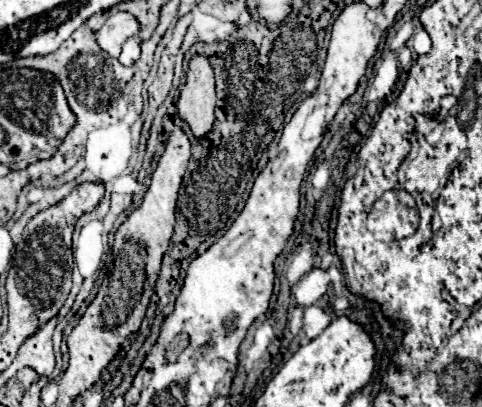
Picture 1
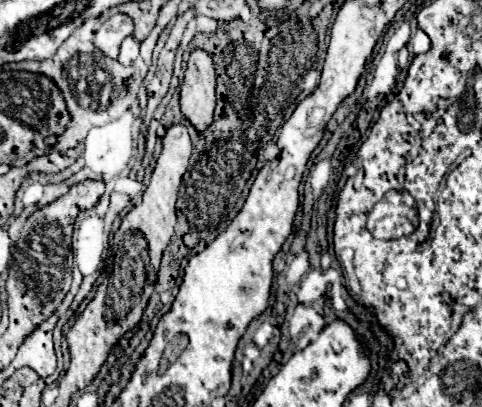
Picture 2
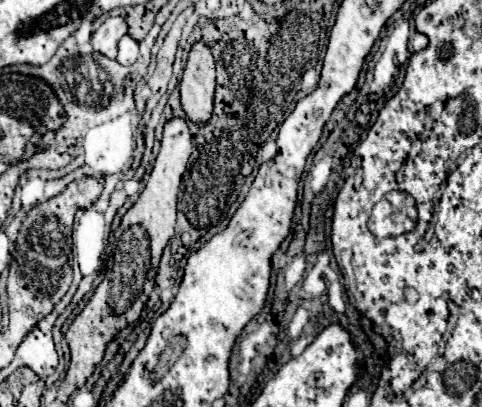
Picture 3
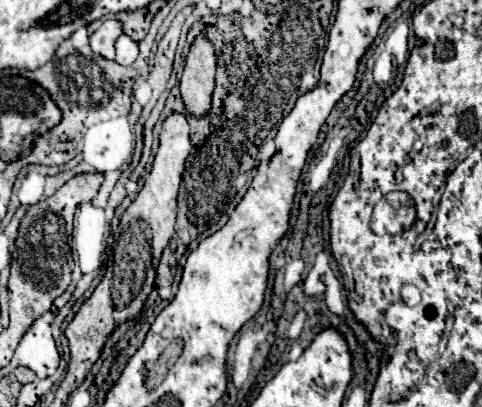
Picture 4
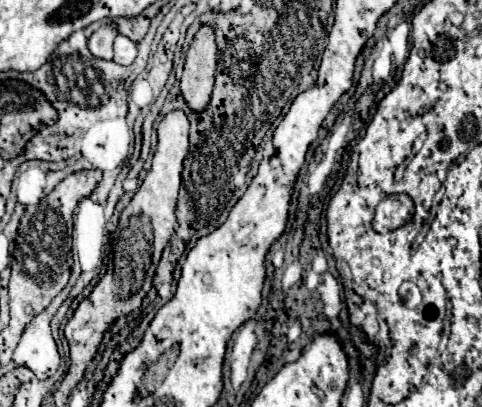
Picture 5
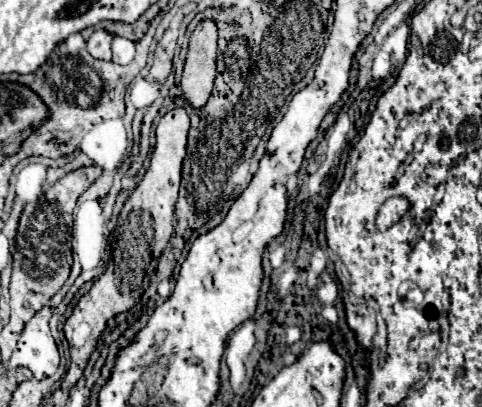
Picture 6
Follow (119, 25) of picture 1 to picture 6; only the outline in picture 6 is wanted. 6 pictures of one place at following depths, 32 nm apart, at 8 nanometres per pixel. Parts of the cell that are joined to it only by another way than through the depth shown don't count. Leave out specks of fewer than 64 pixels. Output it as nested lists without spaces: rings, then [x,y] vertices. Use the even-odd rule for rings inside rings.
[[[100,28],[100,30],[94,30],[94,34],[86,40],[86,50],[90,52],[92,58],[110,60],[110,58],[112,58],[110,42],[112,42],[112,36],[110,36],[106,30]]]

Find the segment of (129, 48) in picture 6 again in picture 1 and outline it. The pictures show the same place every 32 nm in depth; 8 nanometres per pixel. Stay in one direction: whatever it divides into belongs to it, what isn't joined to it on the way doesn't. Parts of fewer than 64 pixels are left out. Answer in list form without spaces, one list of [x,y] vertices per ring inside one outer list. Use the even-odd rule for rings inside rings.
[[[132,36],[132,38],[128,38],[128,40],[124,42],[118,60],[120,60],[124,66],[132,66],[132,64],[138,60],[138,56],[140,56],[140,40]]]

